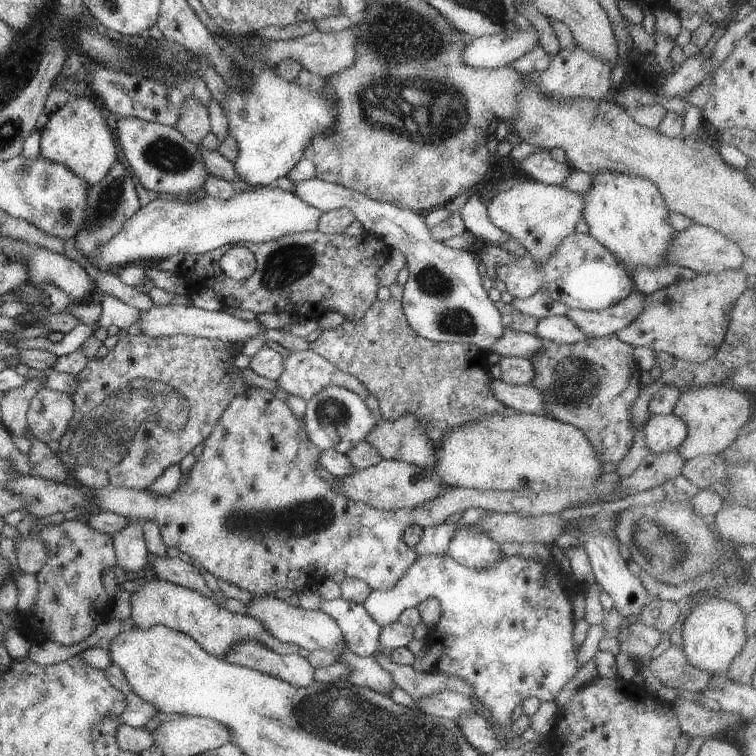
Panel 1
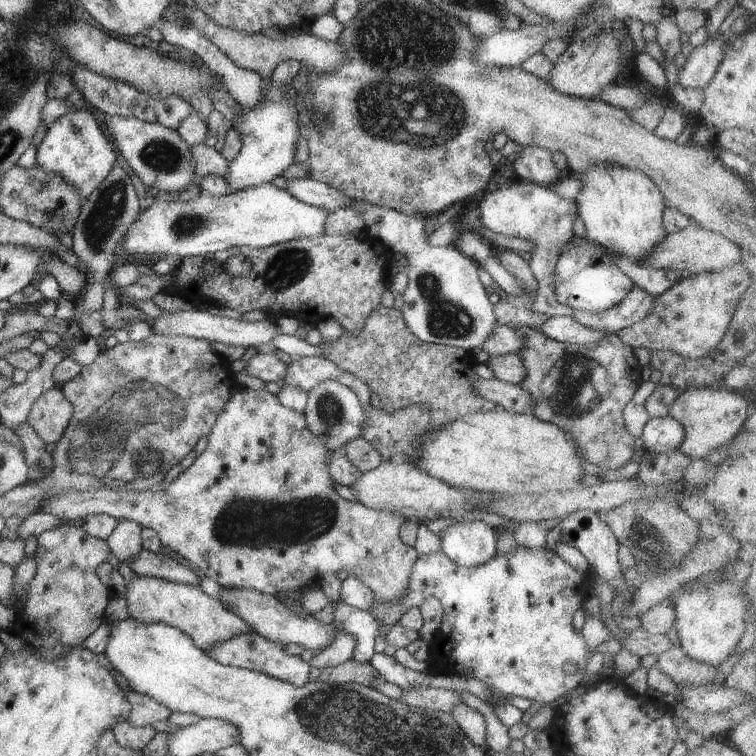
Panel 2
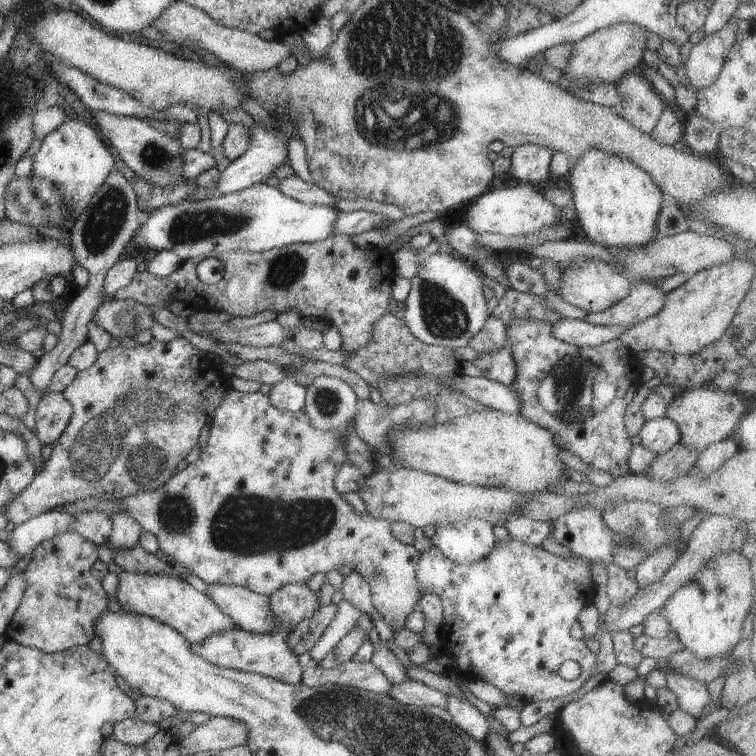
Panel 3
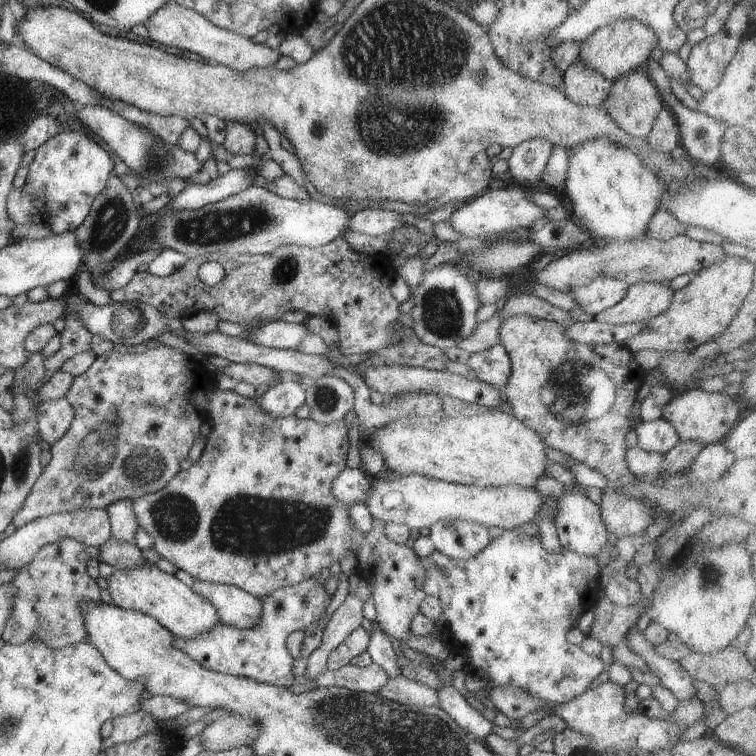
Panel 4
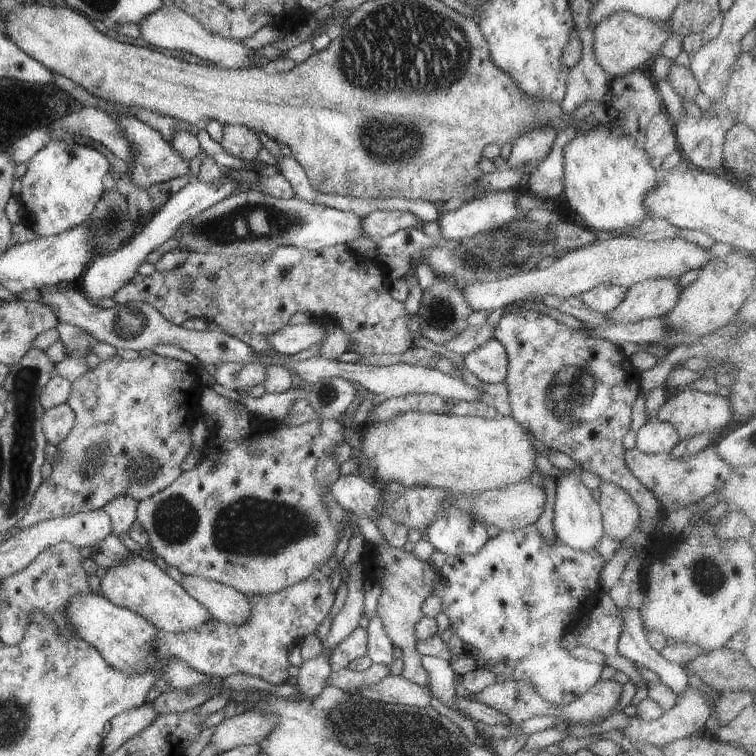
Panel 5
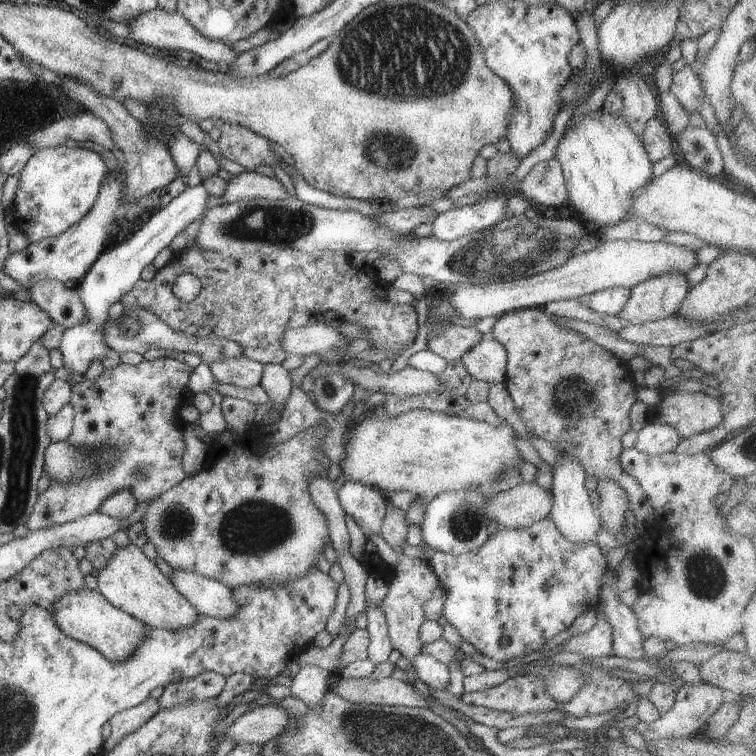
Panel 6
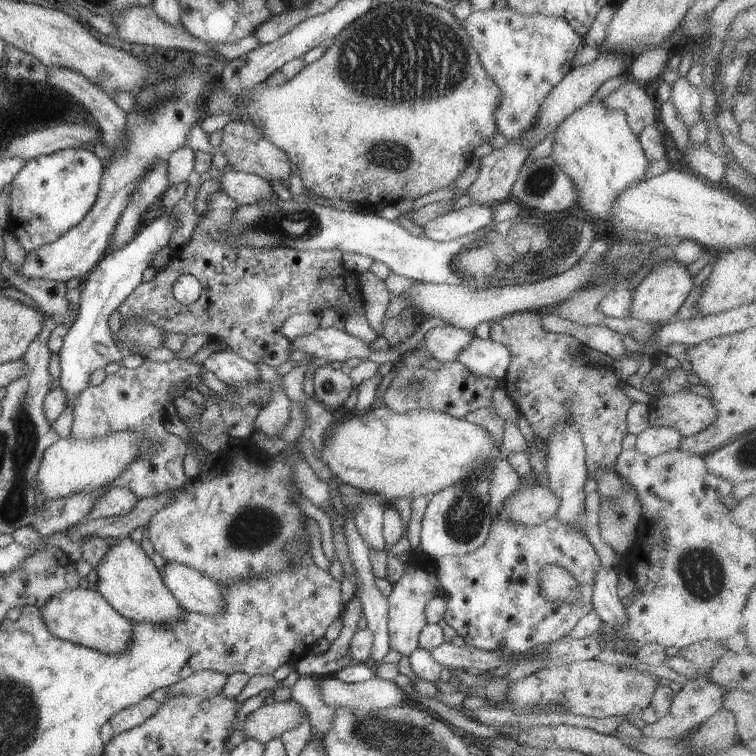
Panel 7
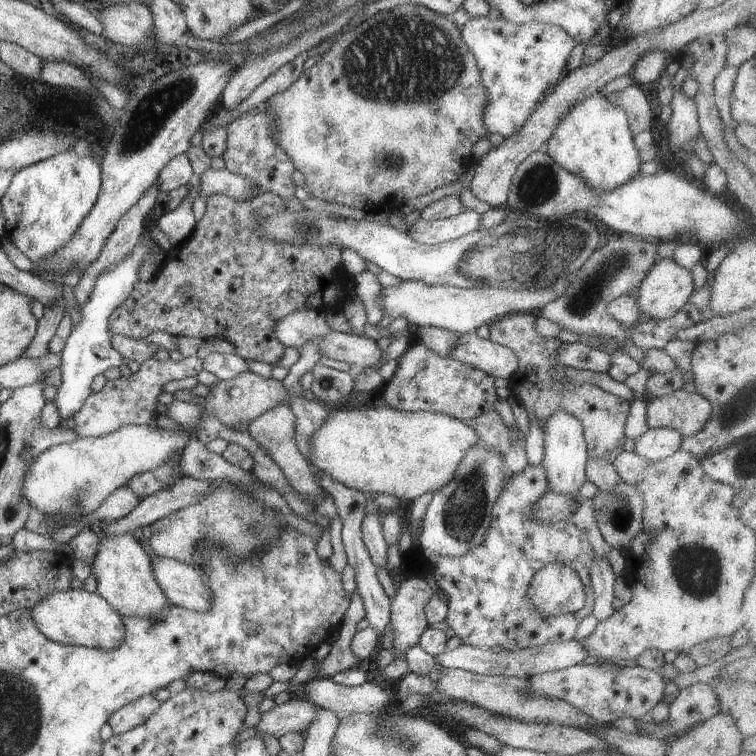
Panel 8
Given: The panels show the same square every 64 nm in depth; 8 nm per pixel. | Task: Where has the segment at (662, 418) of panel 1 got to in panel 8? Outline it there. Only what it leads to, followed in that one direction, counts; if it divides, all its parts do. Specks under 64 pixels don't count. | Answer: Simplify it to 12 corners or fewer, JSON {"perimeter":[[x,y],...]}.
{"perimeter":[[649,428],[634,451],[662,460],[680,449],[683,437],[670,428]]}

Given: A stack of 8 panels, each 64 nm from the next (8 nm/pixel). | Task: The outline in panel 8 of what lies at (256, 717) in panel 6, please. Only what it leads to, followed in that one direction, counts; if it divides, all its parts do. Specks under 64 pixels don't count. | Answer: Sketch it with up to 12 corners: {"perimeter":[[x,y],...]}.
{"perimeter":[[292,695],[262,713],[253,727],[268,736],[306,731],[316,708]]}

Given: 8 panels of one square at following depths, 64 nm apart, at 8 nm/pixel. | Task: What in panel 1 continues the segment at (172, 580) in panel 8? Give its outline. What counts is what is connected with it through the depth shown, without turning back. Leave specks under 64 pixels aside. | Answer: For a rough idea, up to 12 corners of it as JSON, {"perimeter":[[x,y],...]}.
{"perimeter":[[284,595],[247,605],[280,642],[338,650],[350,684],[389,695],[392,674],[345,643],[336,620]]}

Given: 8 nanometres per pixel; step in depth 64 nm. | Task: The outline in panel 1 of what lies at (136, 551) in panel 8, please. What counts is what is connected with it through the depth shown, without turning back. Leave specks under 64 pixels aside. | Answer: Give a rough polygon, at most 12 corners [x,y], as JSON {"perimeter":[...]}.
{"perimeter":[[158,578],[132,593],[130,620],[182,632],[214,657],[258,640],[280,655],[294,644],[260,620]]}

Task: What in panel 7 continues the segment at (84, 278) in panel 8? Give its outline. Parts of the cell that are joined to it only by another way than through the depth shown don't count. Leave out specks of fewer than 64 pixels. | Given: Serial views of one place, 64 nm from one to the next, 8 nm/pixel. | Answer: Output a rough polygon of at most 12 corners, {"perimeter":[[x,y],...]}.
{"perimeter":[[160,160],[132,192],[105,254],[136,236],[142,214],[169,185]]}

